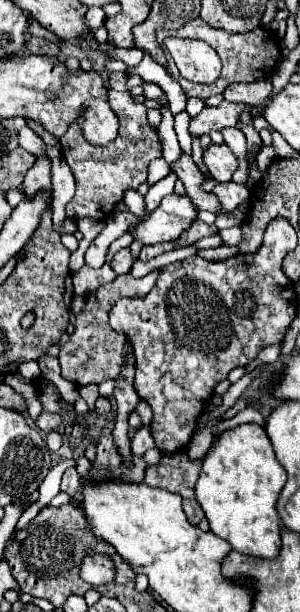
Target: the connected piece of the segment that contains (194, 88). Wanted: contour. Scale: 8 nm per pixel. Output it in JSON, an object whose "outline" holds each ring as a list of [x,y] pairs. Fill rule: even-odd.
{"outline":[[[200,17],[188,21],[184,27],[176,29],[174,31],[176,37],[188,37],[188,39],[204,39],[208,45],[214,47],[214,51],[220,55],[222,59],[222,75],[220,79],[216,79],[214,83],[210,85],[194,85],[194,83],[188,83],[186,79],[180,77],[180,73],[176,71],[176,65],[172,63],[172,57],[168,50],[163,50],[168,63],[168,73],[174,81],[180,83],[180,87],[184,89],[186,97],[198,97],[198,99],[208,99],[212,95],[220,95],[230,83],[252,83],[252,81],[258,81],[258,79],[264,79],[266,77],[266,61],[268,61],[268,77],[272,75],[272,69],[280,57],[280,45],[278,45],[278,39],[274,37],[274,33],[266,31],[266,29],[254,29],[254,31],[248,31],[248,33],[240,33],[240,35],[234,35],[234,33],[228,33],[228,31],[220,31],[220,29],[212,29],[208,27]]]}

